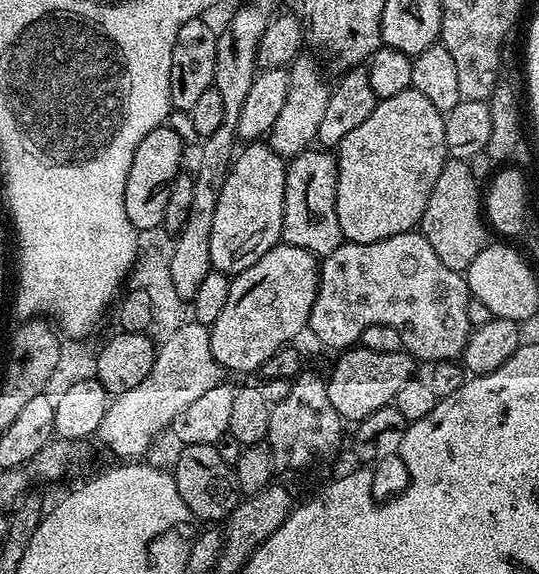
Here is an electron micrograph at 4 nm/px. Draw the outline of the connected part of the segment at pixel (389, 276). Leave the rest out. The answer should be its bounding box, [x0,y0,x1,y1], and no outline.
[308,230,472,364]

